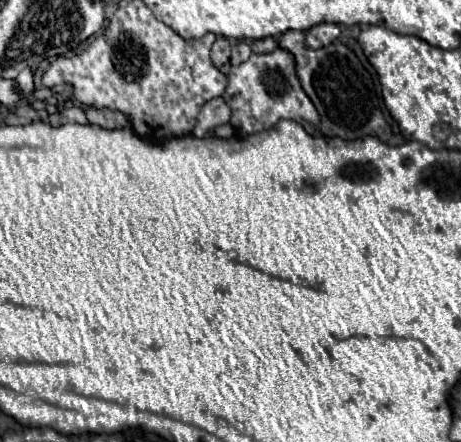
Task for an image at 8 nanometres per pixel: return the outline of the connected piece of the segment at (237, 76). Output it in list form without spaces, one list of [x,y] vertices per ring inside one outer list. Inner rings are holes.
[[[277,47],[271,53],[253,53],[241,65],[233,65],[227,77],[229,85],[223,93],[223,99],[231,107],[231,125],[237,135],[245,137],[259,133],[273,127],[279,119],[291,119],[299,123],[307,121],[313,127],[319,125],[319,113],[303,91],[295,71],[295,59],[287,49]]]

